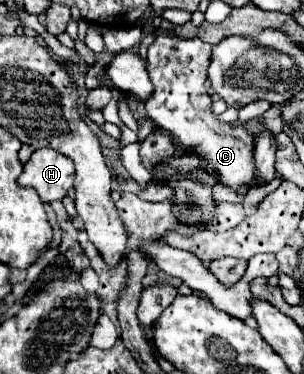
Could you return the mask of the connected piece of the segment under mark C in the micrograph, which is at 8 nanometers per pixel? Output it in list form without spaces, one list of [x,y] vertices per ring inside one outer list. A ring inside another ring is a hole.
[[[159,34],[155,42],[149,46],[147,64],[149,78],[155,86],[149,100],[145,100],[145,114],[151,122],[155,122],[161,130],[165,130],[187,154],[197,156],[207,174],[217,178],[217,184],[227,186],[237,192],[241,188],[259,186],[259,178],[255,174],[255,134],[245,128],[245,124],[231,126],[219,120],[213,114],[213,100],[207,94],[207,68],[211,64],[211,44],[205,44],[199,38],[185,40],[179,36]]]

